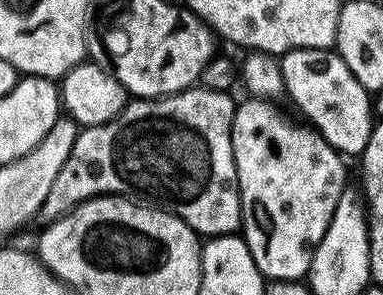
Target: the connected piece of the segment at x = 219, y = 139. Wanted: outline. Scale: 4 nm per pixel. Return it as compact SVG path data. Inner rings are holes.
M190 87L168 97L133 99L120 115L102 125L82 128L59 171L47 199L43 199L39 217L42 222L58 221L77 205L92 197L116 195L126 199L144 199L174 213L198 235L208 239L237 233L241 227L241 192L233 158L233 111L235 101L229 93Z

